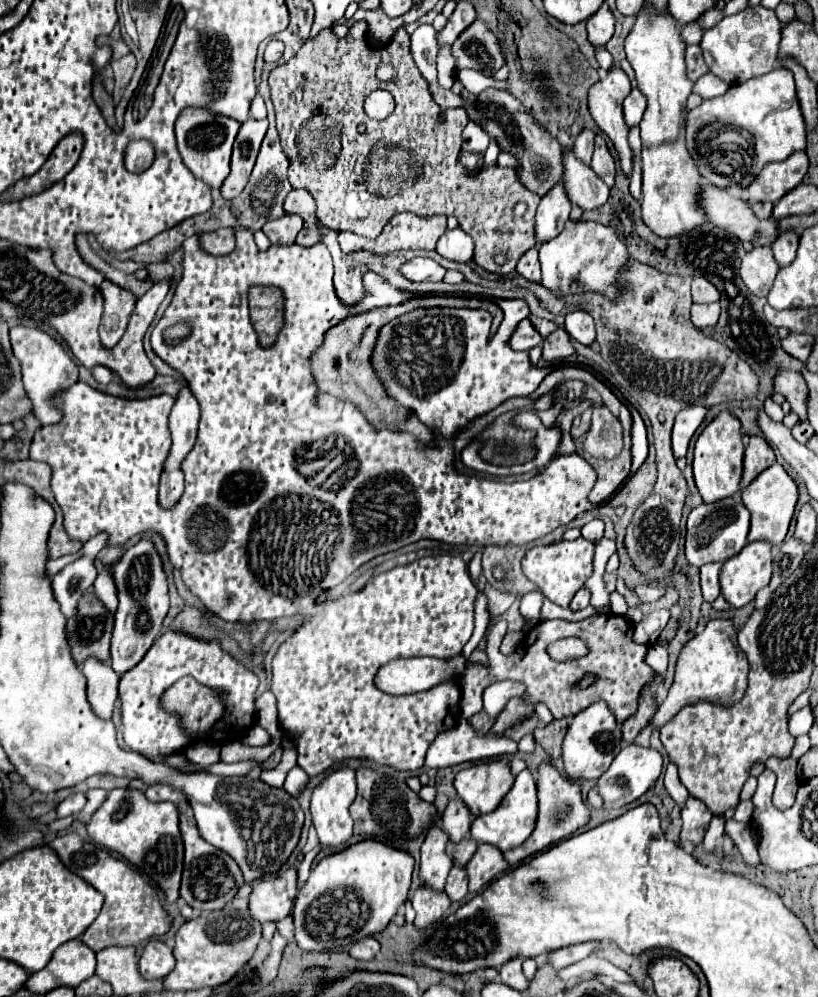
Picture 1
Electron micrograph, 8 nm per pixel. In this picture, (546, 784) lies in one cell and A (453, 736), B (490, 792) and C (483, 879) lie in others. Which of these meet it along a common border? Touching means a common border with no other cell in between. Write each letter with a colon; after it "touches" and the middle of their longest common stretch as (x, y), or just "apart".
A: apart
B: apart
C: touches (505, 859)

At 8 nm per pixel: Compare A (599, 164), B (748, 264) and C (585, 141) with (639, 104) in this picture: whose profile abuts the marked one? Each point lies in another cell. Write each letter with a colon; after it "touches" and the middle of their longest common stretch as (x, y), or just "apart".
A: apart
B: apart
C: apart

